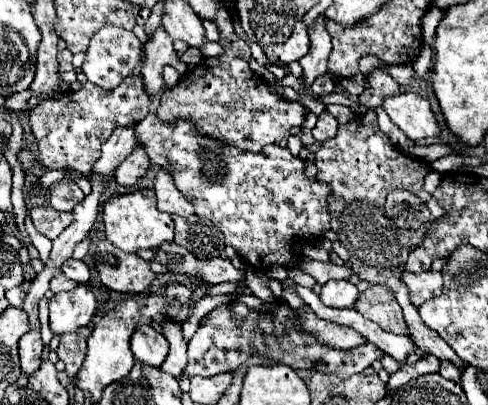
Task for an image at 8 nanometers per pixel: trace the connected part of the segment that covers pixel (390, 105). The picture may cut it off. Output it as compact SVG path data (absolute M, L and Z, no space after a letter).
M401 92L397 96L385 98L381 106L389 114L391 122L411 140L439 136L439 124L431 112L431 104L419 94Z

